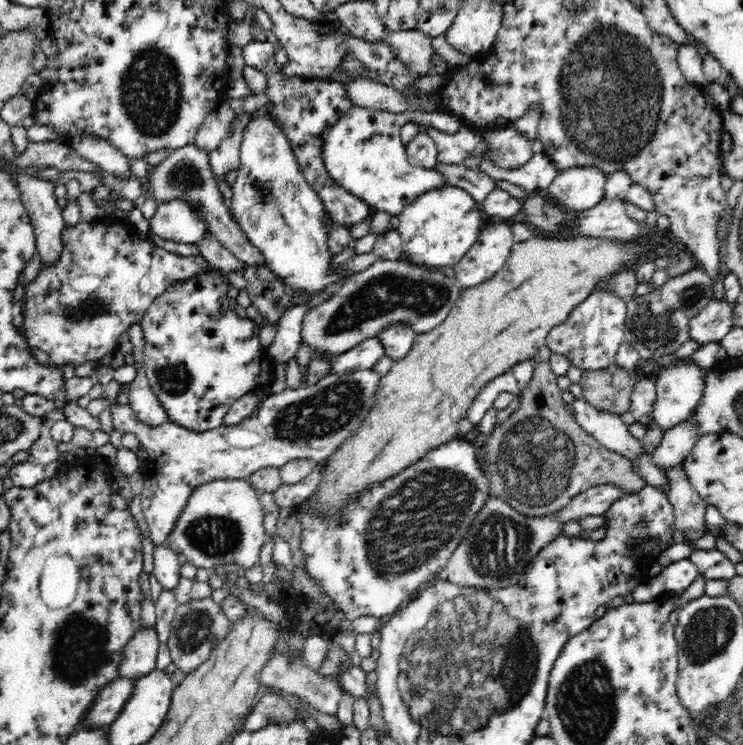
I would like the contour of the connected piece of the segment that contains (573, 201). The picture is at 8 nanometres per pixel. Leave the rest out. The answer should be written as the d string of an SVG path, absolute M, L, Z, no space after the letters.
M579 165L576 168L559 171L552 184L545 188L542 193L547 198L551 198L555 204L579 214L581 211L594 208L606 196L606 178L607 174L596 166Z

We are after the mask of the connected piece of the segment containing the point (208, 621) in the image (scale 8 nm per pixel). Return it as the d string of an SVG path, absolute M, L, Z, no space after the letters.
M211 597L179 604L166 642L171 660L182 672L189 673L196 670L202 662L206 662L210 658L214 644L228 634L230 626L231 622L222 612L221 605L214 602Z

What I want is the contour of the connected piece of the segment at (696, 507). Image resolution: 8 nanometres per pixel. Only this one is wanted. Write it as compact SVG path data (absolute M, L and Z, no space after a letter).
M683 464L666 468L666 483L668 483L668 501L674 508L676 522L675 530L682 532L692 540L702 538L705 534L705 512L707 505L699 493L689 482Z

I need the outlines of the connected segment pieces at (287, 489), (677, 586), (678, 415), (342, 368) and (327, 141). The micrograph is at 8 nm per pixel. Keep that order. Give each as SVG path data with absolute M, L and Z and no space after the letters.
M317 463L314 472L302 482L294 485L281 485L276 492L273 493L273 498L276 505L284 508L293 508L294 506L308 500L308 498L317 490L321 479L325 476L323 472L323 464Z
M686 556L672 562L658 576L652 577L647 584L640 584L633 589L629 599L635 602L650 602L659 597L678 594L688 589L698 578L697 566Z
M689 357L680 362L672 362L668 367L664 367L660 374L657 374L654 378L657 399L652 412L649 414L651 416L649 422L665 432L674 428L676 424L688 420L697 402L702 398L706 373L706 370L695 366L693 360L689 360Z
M370 338L342 354L334 355L330 374L348 374L358 372L358 370L372 369L384 355L384 345L380 343L380 339Z
M356 107L346 115L340 116L334 126L324 132L322 161L336 184L350 194L362 199L376 211L383 210L392 215L399 215L406 206L411 205L421 194L449 186L448 181L438 169L425 169L412 166L407 159L405 145L400 137L404 124L414 122L425 125L436 134L455 133L461 124L456 115L446 112L406 111L402 113L385 112L374 108Z

